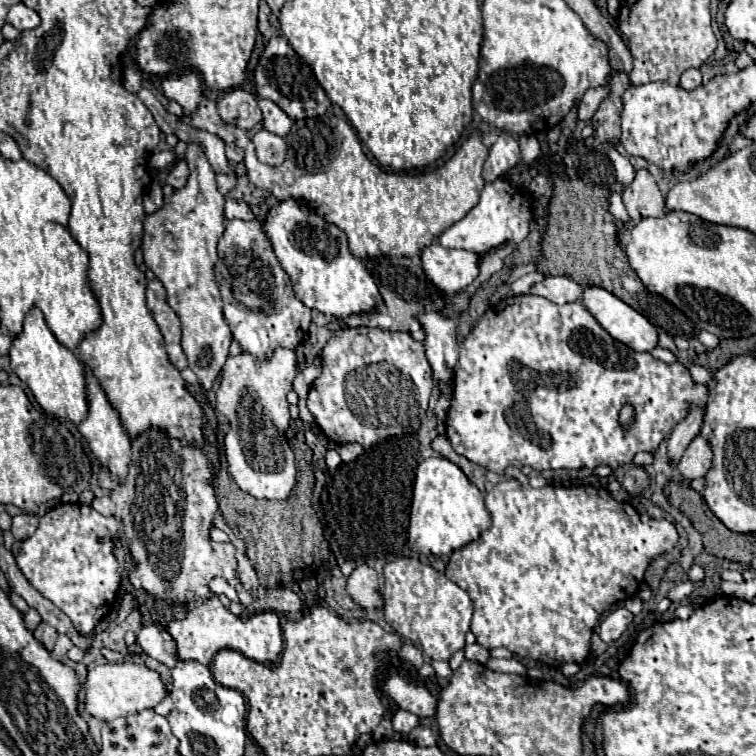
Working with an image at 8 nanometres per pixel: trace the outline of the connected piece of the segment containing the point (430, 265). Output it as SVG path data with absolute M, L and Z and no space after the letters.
M434 242L426 246L420 256L426 278L444 296L456 296L464 292L480 274L480 256L468 250L444 248L438 242Z

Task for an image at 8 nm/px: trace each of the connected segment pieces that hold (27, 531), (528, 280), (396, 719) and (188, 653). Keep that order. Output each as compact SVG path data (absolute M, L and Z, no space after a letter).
M18 514L12 518L12 536L14 540L26 540L28 536L34 534L38 526L38 516L32 516L32 514Z
M530 272L530 274L522 276L520 280L516 280L510 288L512 288L512 292L514 292L514 294L524 294L524 292L530 292L530 288L532 288L536 282L540 282L542 278L544 278L544 274Z
M398 710L394 716L392 716L392 726L396 732L400 734L408 734L412 728L418 726L418 716L412 714L412 712L406 712L406 710Z
M216 596L208 598L206 602L190 610L186 618L170 620L166 624L166 632L176 642L176 656L180 660L196 660L204 666L210 666L214 656L224 648L242 652L246 658L256 662L276 662L284 644L280 622L274 612L260 612L252 618L242 620L234 616L228 608L224 608Z

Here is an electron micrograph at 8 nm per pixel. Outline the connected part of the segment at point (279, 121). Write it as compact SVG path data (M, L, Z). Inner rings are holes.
M258 100L258 106L262 110L262 124L268 132L272 134L278 134L278 136L286 136L290 126L292 126L292 120L270 100Z

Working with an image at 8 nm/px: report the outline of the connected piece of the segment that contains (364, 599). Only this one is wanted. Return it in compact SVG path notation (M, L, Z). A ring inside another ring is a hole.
M360 564L352 570L352 574L348 576L348 594L350 598L360 604L362 608L370 610L370 608L382 608L382 598L378 592L378 574L374 568L370 568L368 564Z

